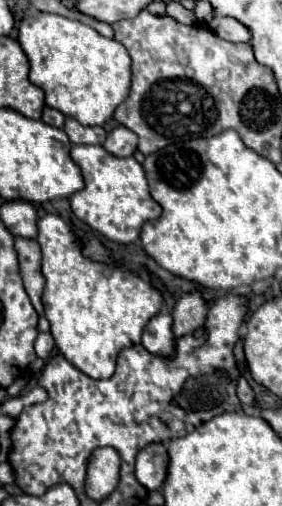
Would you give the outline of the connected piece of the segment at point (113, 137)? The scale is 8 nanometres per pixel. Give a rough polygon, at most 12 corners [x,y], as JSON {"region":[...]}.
{"region":[[123,125],[109,133],[103,147],[115,157],[131,157],[137,135]]}

